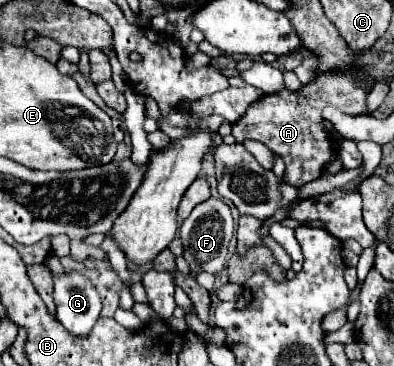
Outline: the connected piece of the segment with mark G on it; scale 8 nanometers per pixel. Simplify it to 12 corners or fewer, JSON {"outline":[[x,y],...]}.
{"outline":[[53,275],[57,321],[87,335],[101,313],[93,281]]}

